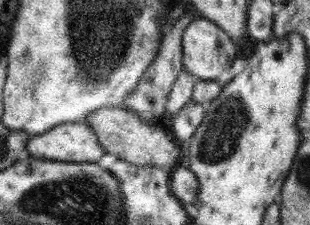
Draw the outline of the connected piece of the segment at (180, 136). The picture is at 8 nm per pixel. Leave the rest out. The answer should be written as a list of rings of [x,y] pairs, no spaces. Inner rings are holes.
[[[189,100],[188,103],[170,119],[169,132],[179,144],[186,142],[197,131],[203,122],[206,113],[206,105]]]

